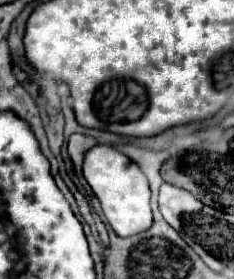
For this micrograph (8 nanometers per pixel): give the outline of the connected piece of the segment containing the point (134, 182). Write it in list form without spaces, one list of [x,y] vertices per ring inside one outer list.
[[[94,146],[92,150],[88,150],[84,158],[84,178],[100,200],[104,216],[118,236],[134,236],[146,232],[152,226],[148,180],[138,164],[126,158],[122,152],[112,146]]]

